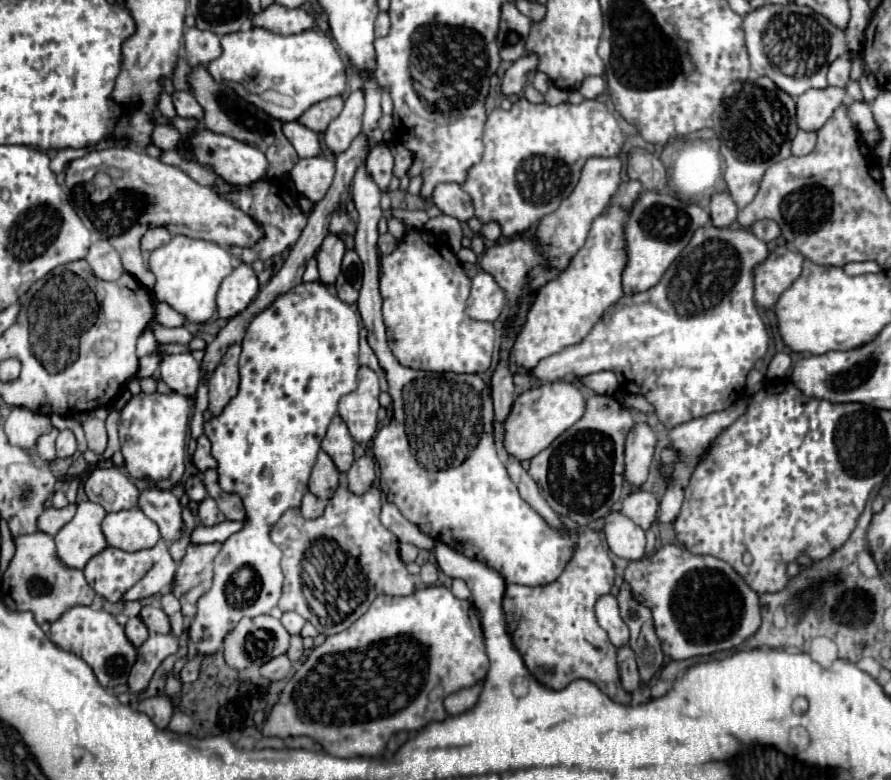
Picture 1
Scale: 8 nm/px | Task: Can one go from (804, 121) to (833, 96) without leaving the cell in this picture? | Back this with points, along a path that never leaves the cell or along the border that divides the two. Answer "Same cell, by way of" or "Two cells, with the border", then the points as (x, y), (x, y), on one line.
Same cell, by way of (807, 115), (832, 103)

